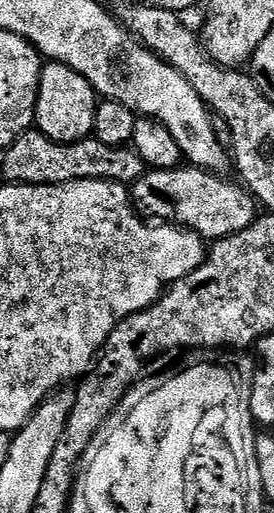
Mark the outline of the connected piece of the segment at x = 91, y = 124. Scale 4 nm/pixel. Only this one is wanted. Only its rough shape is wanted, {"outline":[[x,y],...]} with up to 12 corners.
{"outline":[[68,64],[39,76],[35,124],[62,144],[95,131],[94,86]]}

